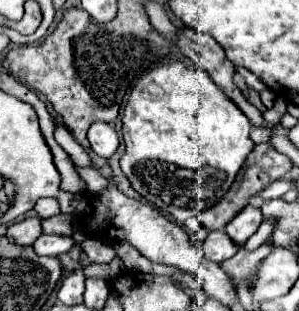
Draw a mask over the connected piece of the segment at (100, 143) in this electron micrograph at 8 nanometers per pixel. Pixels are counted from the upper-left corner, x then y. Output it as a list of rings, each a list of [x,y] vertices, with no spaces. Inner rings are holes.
[[[95,122],[91,128],[89,128],[89,144],[91,144],[91,150],[101,156],[101,158],[111,158],[119,146],[119,136],[115,132],[115,126],[113,124],[105,124],[105,122]]]

